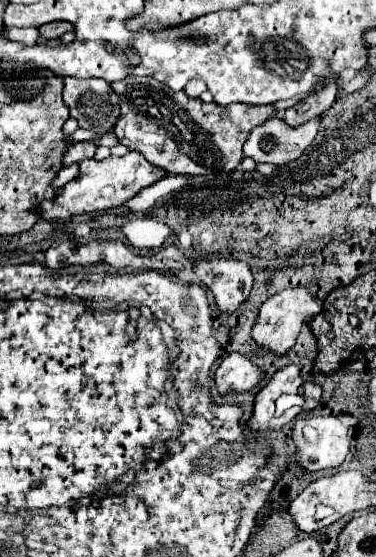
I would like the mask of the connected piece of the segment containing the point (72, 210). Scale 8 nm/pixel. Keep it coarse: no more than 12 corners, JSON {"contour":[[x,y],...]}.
{"contour":[[139,152],[81,160],[35,212],[67,220],[117,208],[165,176]]}

